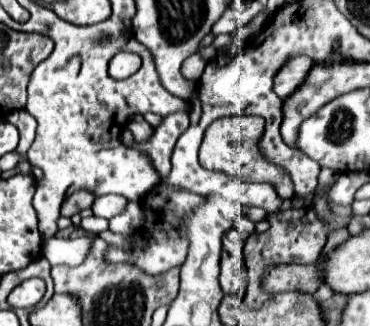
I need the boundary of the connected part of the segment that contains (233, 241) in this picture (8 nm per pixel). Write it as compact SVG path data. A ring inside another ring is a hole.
M228 230L222 242L222 260L220 260L220 286L226 294L242 294L246 290L246 270L242 262L244 242L248 234L238 230Z

